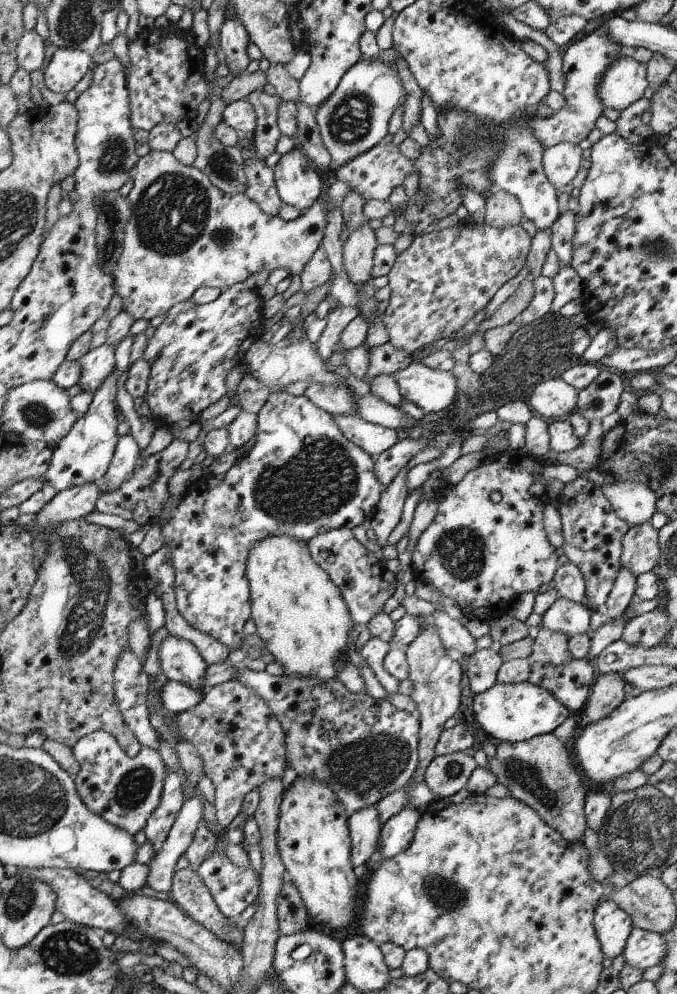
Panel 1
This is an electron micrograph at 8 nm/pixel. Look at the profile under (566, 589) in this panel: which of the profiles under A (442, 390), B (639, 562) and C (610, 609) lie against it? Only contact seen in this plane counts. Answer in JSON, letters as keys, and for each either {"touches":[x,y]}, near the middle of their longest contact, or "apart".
{"A":"apart","B":"apart","C":"apart"}

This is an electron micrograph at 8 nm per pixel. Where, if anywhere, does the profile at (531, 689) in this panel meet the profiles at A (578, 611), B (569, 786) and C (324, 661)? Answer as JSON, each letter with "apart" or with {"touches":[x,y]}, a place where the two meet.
{"A":"apart","B":{"touches":[526,740]},"C":"apart"}

